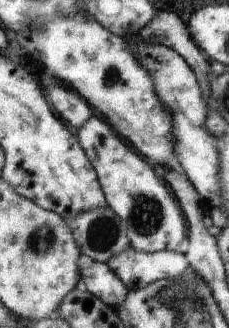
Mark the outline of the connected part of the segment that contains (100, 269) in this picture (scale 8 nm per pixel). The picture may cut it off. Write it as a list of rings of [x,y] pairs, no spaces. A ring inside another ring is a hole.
[[[93,261],[90,266],[82,269],[82,280],[92,295],[102,302],[118,309],[129,291],[106,263]]]

